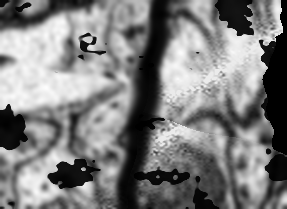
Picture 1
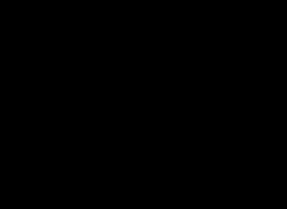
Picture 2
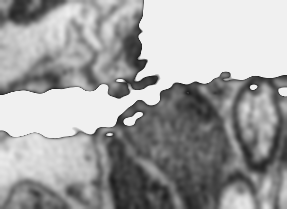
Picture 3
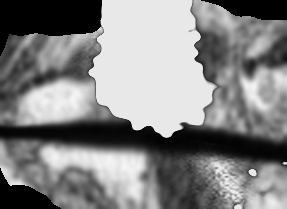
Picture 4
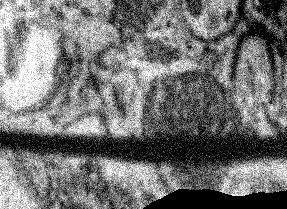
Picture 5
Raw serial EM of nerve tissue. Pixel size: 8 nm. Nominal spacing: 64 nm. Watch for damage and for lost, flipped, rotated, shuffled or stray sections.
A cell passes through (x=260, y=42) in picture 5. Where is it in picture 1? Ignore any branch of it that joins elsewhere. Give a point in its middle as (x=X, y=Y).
(x=252, y=155)

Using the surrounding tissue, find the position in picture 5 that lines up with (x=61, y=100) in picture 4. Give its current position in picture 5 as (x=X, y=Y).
(x=35, y=84)

